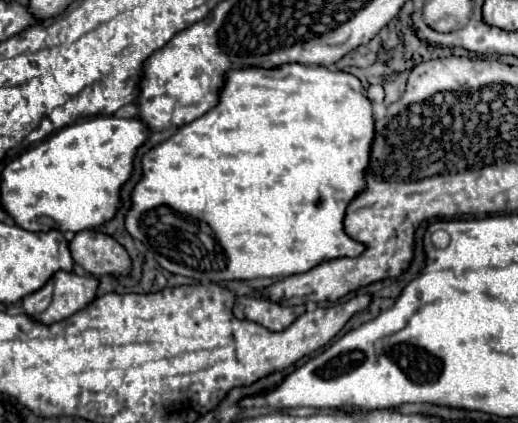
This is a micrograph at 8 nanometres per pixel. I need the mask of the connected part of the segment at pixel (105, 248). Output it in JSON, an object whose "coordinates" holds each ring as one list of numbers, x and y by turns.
{"coordinates":[[81,230,69,242,73,260,93,276,121,276,131,270,131,258,111,236,97,230]]}

